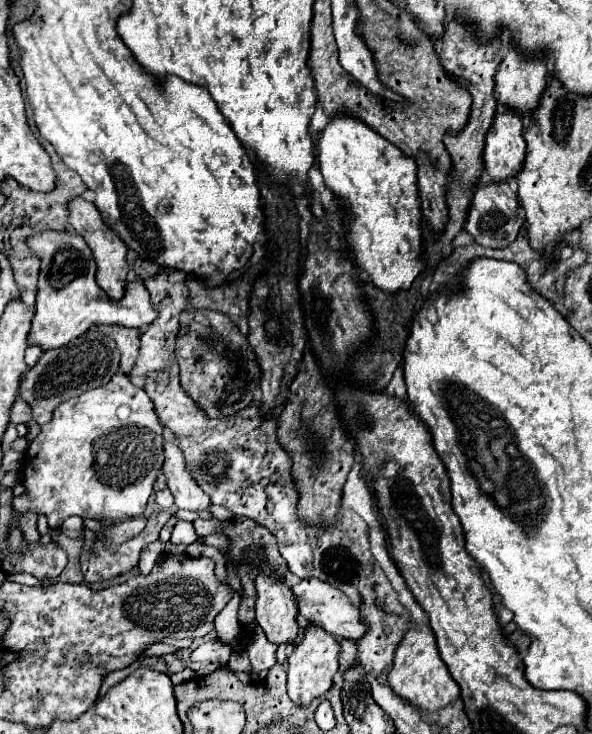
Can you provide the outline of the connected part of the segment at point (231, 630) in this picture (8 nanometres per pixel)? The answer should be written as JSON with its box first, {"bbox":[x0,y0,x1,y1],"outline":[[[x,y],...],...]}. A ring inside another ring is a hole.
{"bbox":[214,590,240,644],"outline":[[[234,590],[234,596],[230,598],[230,602],[224,606],[224,610],[216,616],[214,620],[214,628],[216,634],[222,642],[230,644],[238,632],[240,632],[240,624],[238,624],[238,608],[240,608],[240,594]]]}

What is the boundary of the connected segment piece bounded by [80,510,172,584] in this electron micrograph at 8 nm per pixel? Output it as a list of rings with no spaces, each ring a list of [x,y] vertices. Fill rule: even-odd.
[[[154,510],[148,518],[146,528],[136,538],[128,540],[118,548],[104,548],[102,536],[98,534],[98,542],[94,546],[96,554],[90,554],[86,552],[86,548],[82,548],[80,564],[82,564],[84,580],[88,584],[94,584],[94,582],[112,580],[112,576],[132,572],[140,562],[142,550],[158,540],[160,530],[166,524],[168,516],[172,516],[168,510]]]

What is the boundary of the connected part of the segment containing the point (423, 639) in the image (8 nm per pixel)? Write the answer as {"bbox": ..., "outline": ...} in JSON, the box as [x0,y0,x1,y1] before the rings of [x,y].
{"bbox":[388,626,460,712],"outline":[[[414,626],[408,628],[404,640],[400,642],[400,646],[396,650],[394,666],[392,666],[390,676],[388,676],[388,686],[400,698],[404,698],[408,704],[416,706],[418,710],[426,710],[426,712],[442,710],[460,696],[458,684],[452,680],[446,664],[442,662],[442,658],[438,654],[436,636],[434,636],[430,626],[424,626],[418,630]]]}

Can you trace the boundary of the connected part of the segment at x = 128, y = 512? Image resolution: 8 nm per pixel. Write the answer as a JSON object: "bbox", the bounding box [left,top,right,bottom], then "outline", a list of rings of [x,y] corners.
{"bbox":[14,372,164,528],"outline":[[[118,372],[108,384],[88,390],[68,402],[62,402],[48,424],[24,452],[22,486],[24,494],[14,498],[18,512],[36,512],[48,518],[50,528],[58,528],[68,516],[92,520],[122,520],[142,516],[164,462],[164,426],[154,410],[152,400],[130,378]]]}

